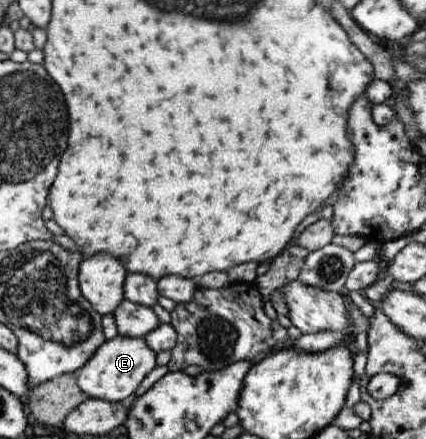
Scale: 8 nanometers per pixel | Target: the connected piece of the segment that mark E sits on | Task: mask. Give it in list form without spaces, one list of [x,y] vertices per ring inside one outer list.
[[[117,335],[105,340],[90,355],[90,358],[76,370],[76,386],[82,390],[87,398],[96,398],[107,402],[120,402],[132,396],[140,381],[154,366],[155,352],[142,338],[128,338]]]

